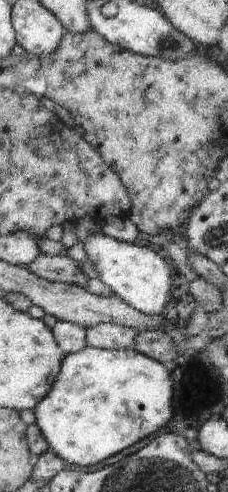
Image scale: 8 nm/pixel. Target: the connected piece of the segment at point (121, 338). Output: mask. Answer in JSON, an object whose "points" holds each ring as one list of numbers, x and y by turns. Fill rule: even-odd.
{"points":[[99,323,85,328,87,347,98,349,134,349,136,336,141,332,137,328,121,326,115,323]]}

